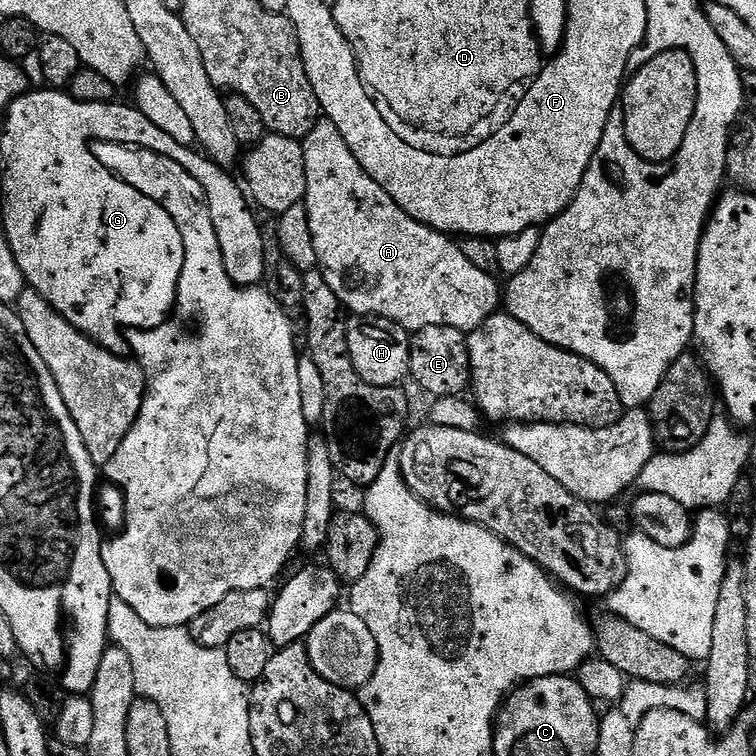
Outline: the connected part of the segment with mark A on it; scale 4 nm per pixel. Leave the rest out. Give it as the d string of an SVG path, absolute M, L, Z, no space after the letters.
M317 120L302 143L306 158L303 206L310 218L318 265L331 277L349 313L387 316L410 334L426 326L450 326L467 334L496 315L502 304L497 277L473 266L451 235L410 218L362 170L334 122Z

